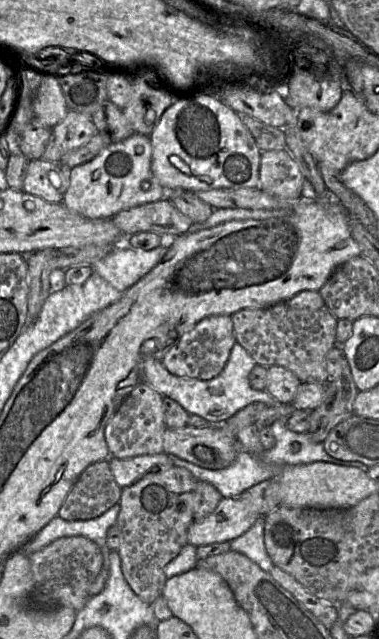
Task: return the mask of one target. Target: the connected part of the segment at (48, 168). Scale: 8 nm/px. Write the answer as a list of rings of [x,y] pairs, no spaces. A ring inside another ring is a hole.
[[[29,160],[28,170],[23,183],[23,191],[38,196],[50,203],[62,203],[69,187],[59,163]]]

